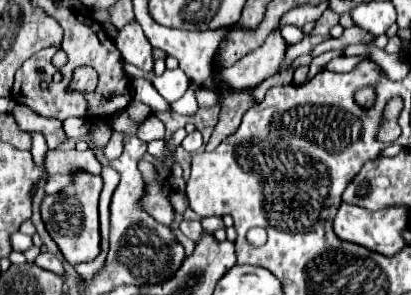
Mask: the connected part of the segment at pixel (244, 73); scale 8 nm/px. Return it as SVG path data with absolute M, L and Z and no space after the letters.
M275 30L259 50L253 50L251 54L243 56L235 66L221 70L217 76L207 78L203 88L221 94L223 86L235 90L245 86L257 86L277 72L277 66L285 58L285 52L287 52L285 40L281 38L279 30Z

